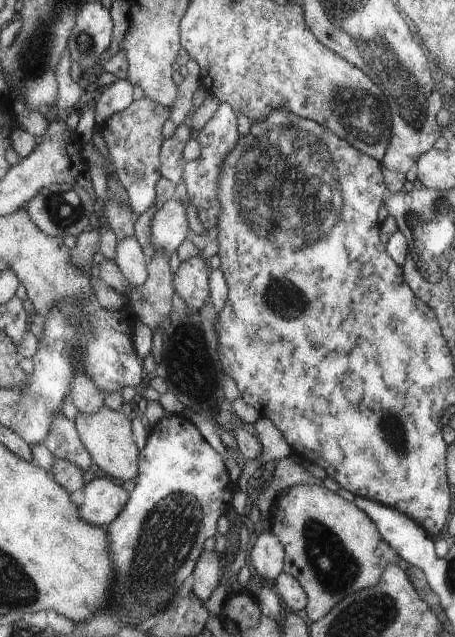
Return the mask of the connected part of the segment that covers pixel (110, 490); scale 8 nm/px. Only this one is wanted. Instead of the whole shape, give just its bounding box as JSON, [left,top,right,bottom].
[78,476,128,526]

